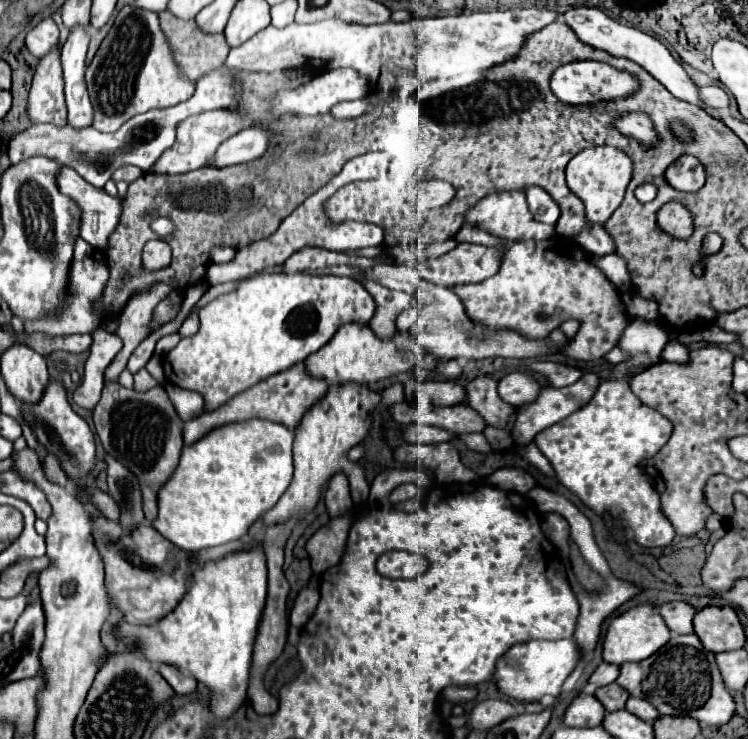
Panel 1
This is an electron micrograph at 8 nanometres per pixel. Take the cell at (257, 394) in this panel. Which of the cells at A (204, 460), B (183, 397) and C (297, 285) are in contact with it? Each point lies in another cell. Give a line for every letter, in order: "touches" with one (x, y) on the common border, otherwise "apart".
A: touches (240, 421)
B: touches (194, 418)
C: touches (253, 385)

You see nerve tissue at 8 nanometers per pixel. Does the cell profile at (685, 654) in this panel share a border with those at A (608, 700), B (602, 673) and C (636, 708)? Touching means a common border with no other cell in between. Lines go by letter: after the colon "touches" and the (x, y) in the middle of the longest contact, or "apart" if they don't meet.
A: touches (623, 687)
B: touches (619, 672)
C: touches (647, 701)

